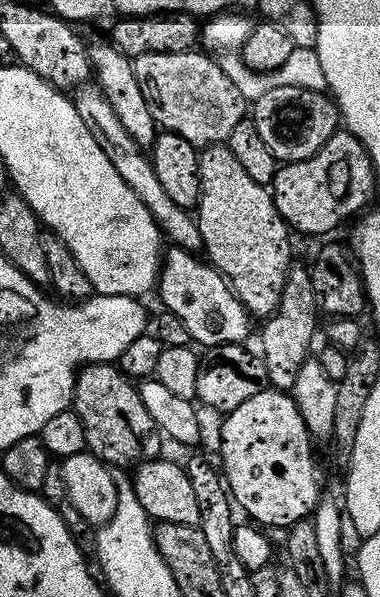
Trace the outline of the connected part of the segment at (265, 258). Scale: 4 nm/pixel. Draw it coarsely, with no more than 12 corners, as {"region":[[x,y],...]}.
{"region":[[226,144],[199,155],[206,261],[247,313],[275,313],[291,238]]}

